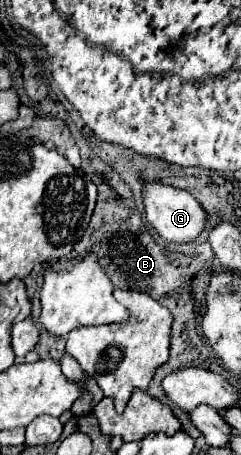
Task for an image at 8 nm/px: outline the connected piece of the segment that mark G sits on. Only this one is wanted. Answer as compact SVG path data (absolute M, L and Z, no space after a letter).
M146 183L144 187L144 209L148 223L158 231L158 235L170 243L192 243L204 231L208 213L204 207L184 189L174 189L162 183Z

